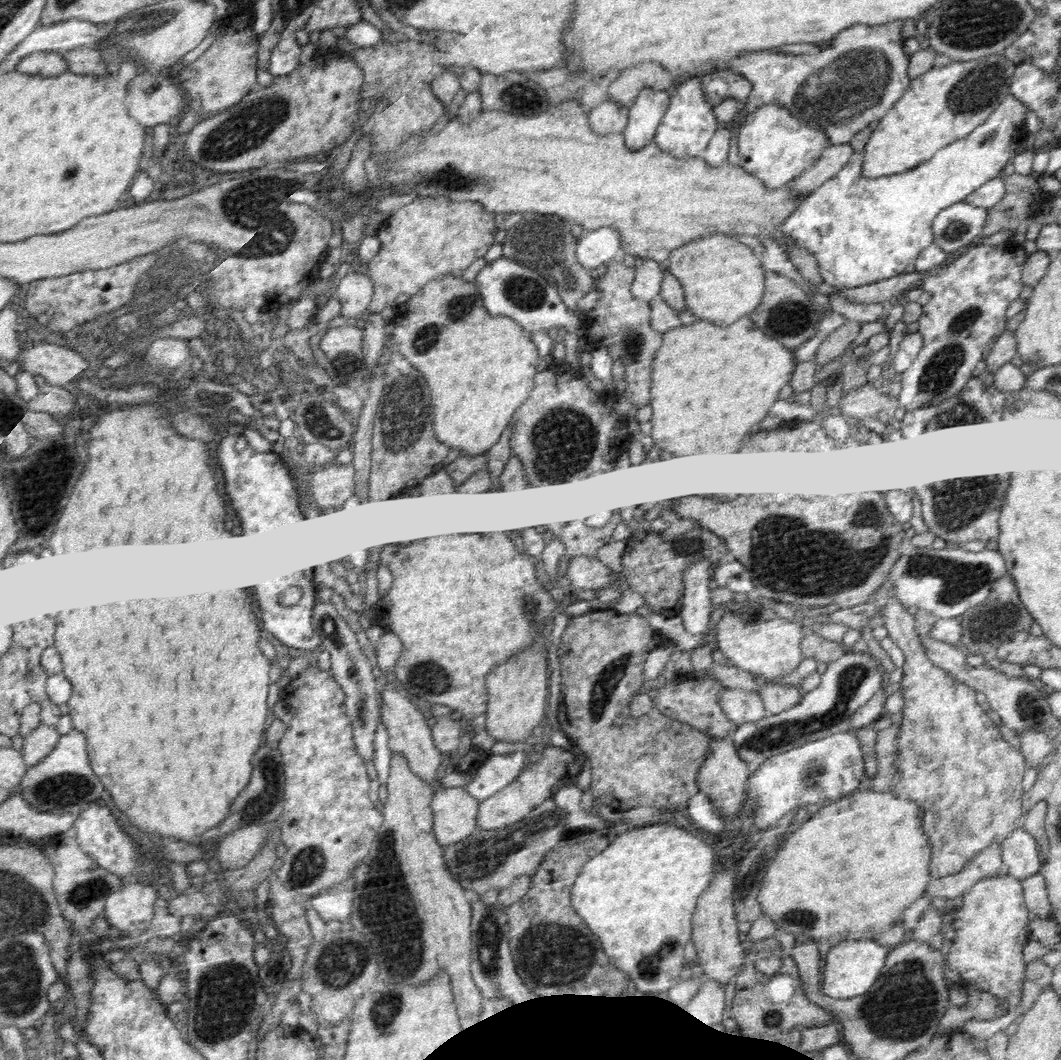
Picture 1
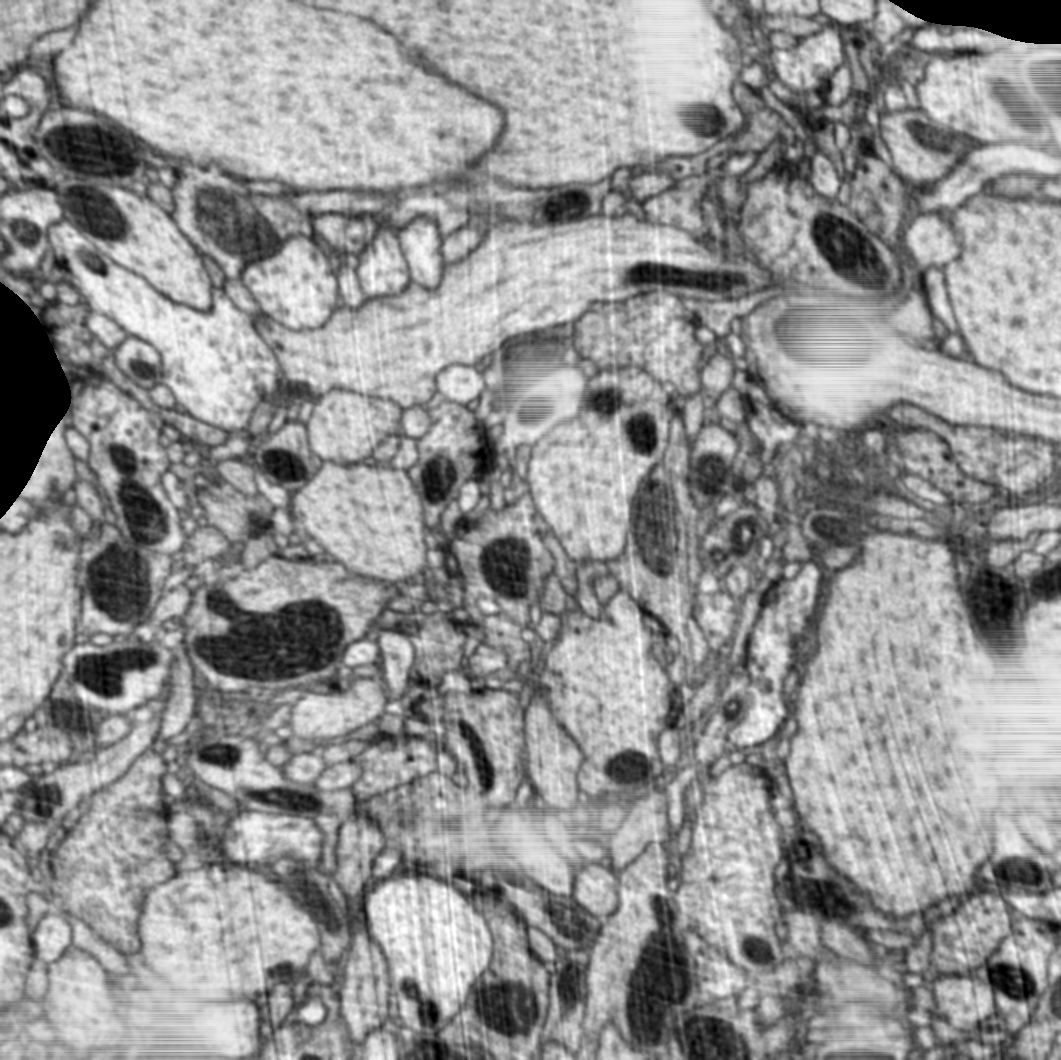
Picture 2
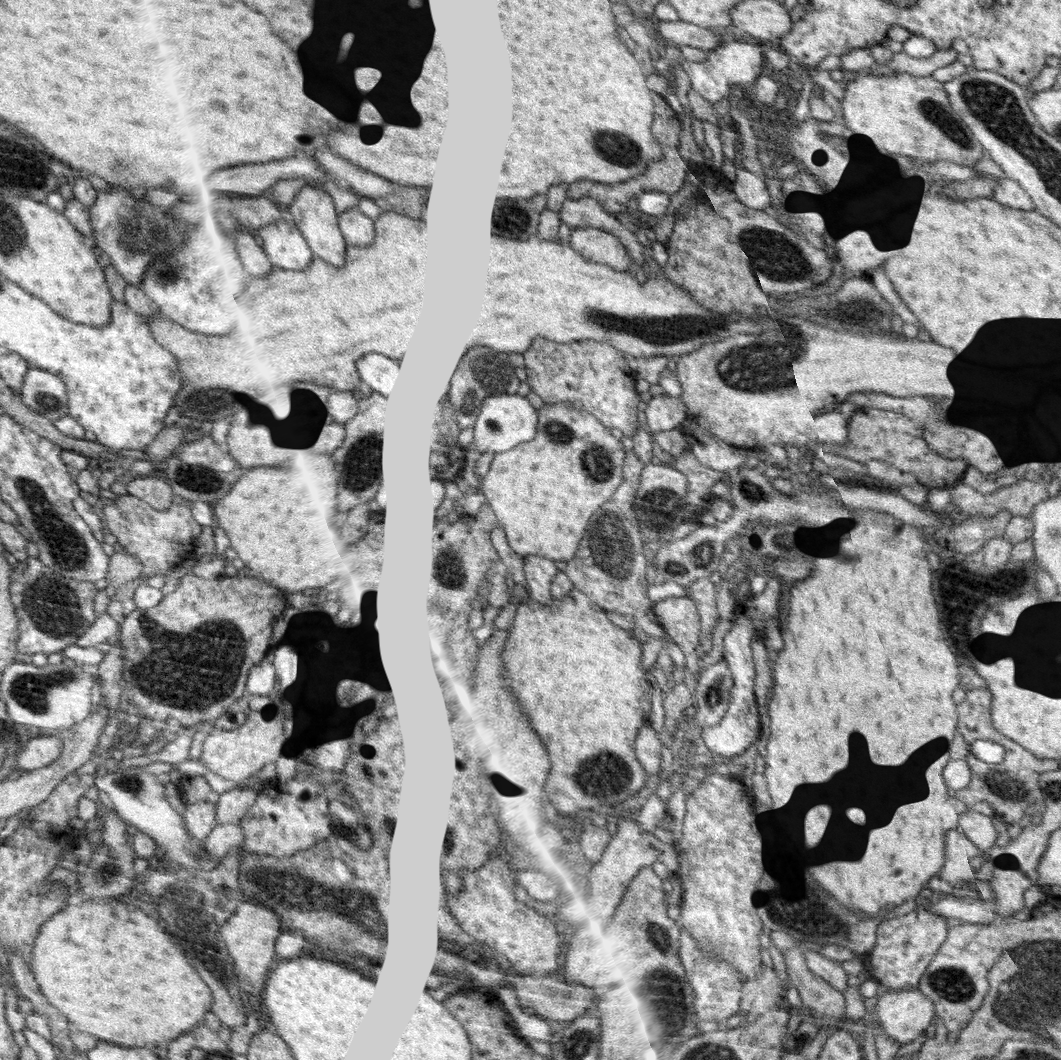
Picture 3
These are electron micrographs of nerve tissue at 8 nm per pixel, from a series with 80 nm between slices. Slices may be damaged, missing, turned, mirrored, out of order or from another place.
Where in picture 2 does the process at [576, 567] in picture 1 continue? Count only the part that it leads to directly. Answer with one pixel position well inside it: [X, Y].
[489, 659]

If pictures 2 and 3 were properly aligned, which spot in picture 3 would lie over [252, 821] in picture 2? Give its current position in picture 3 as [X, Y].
[156, 864]

